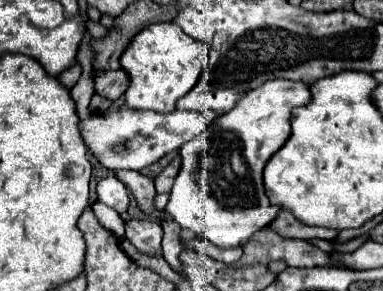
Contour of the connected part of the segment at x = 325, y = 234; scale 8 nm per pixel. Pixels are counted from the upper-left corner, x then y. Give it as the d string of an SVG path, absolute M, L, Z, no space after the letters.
M281 210L277 214L277 218L271 222L273 228L277 228L277 232L281 232L281 236L291 236L291 238L325 238L331 240L337 236L337 232L329 232L327 228L313 228L313 226L303 226L299 220L293 220L289 216L289 212Z

